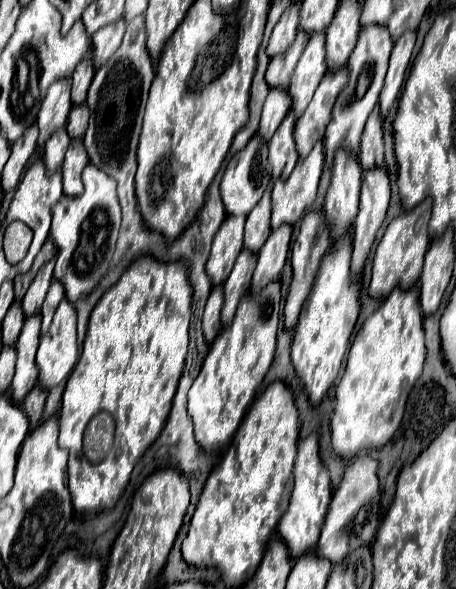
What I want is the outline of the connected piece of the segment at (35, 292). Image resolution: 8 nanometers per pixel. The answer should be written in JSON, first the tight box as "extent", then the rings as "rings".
{"extent":[23,260,55,316],"rings":[[[55,260],[47,262],[45,268],[39,270],[39,274],[33,280],[33,284],[29,286],[29,290],[27,290],[25,298],[23,298],[23,312],[25,312],[25,316],[39,314],[39,308],[41,308],[41,304],[45,300],[47,288],[49,288],[49,284],[53,280],[53,266],[55,266]]]}

